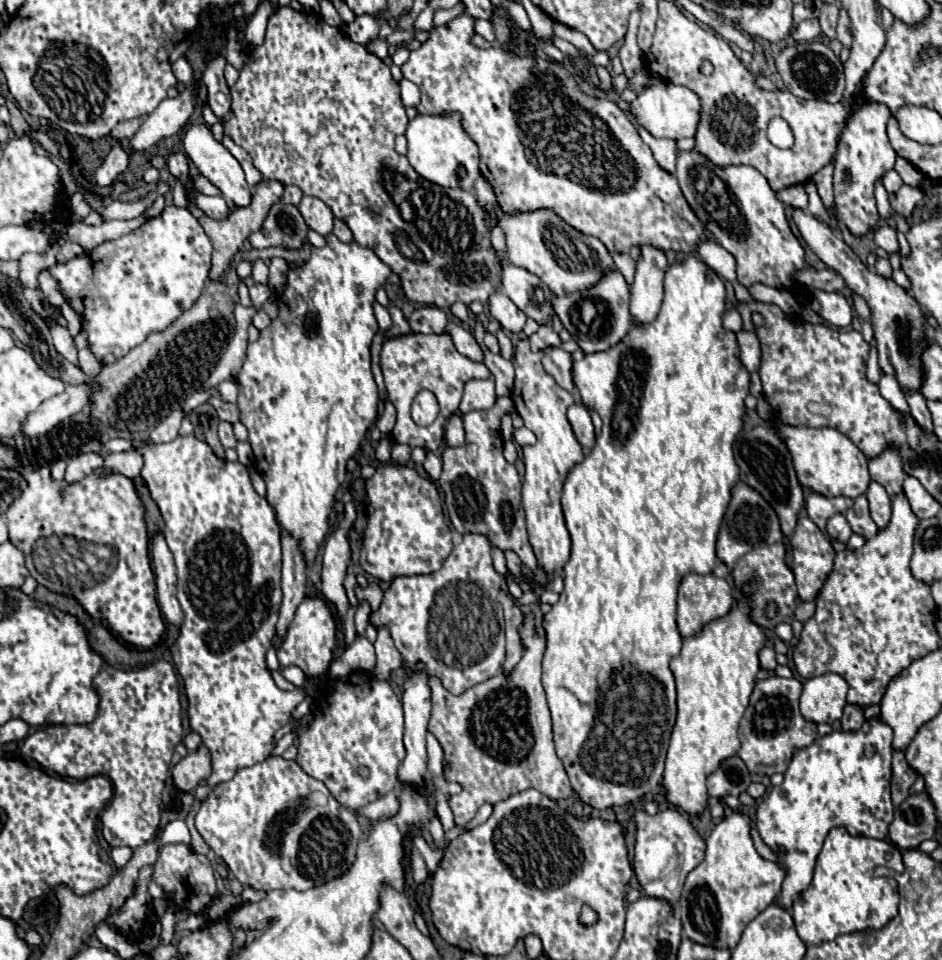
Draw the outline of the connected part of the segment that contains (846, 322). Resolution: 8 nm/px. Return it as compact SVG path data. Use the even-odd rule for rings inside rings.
M820 290L820 292L812 292L810 296L812 296L812 300L810 300L812 310L816 314L820 314L826 322L830 322L834 326L840 326L840 328L850 326L852 308L842 294Z

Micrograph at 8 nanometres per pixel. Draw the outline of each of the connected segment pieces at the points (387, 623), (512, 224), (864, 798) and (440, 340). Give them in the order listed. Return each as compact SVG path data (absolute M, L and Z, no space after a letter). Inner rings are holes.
M462 536L462 544L454 546L452 556L456 560L446 560L434 576L396 576L384 592L380 608L370 612L370 624L392 632L406 674L412 674L416 664L424 664L426 676L436 676L448 692L462 694L502 670L506 638L498 592L504 578L492 566L486 536Z
M540 210L516 216L502 214L500 226L506 232L508 260L536 274L556 296L588 290L596 286L602 280L602 276L616 270L610 252L598 238L574 230L572 226L564 224L564 220L560 220L554 212Z
M872 718L864 722L864 726L858 732L832 732L824 738L816 738L816 742L792 758L788 764L788 770L784 772L784 782L780 786L774 786L770 794L764 796L764 800L758 804L758 818L756 828L764 840L764 844L776 852L782 858L782 870L784 870L784 882L782 892L776 900L778 906L790 910L792 902L808 888L812 876L812 868L816 864L816 856L820 854L820 848L824 844L824 836L836 828L844 826L852 836L868 836L886 840L888 838L888 824L894 816L894 806L890 800L890 788L888 780L892 776L890 760L892 760L892 728L882 724L878 718Z
M446 332L430 334L430 336L426 336L426 334L406 334L406 336L388 338L382 346L380 366L382 366L388 398L392 400L392 404L396 408L396 424L390 432L392 442L408 444L410 448L422 446L430 452L440 452L442 450L444 424L454 412L458 412L458 404L462 400L462 390L464 390L466 380L470 380L470 378L486 380L486 378L492 376L490 370L484 364L472 362L466 356L462 356L454 348L452 338ZM420 390L430 390L438 396L440 414L430 426L418 426L410 416L410 404L412 404L414 396Z

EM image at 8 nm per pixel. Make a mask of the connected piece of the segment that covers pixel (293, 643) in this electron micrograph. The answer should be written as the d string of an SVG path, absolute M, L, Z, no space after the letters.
M304 598L304 602L296 610L296 616L288 628L288 636L282 648L278 650L278 660L282 668L296 664L306 672L306 676L324 678L332 662L334 646L336 646L336 622L334 622L330 608L320 598Z

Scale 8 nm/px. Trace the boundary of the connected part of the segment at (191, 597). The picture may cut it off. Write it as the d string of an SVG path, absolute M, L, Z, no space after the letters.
M192 434L190 436L178 436L176 440L168 442L168 444L152 444L152 442L142 442L140 448L136 448L142 458L144 458L144 468L142 468L142 478L154 498L154 502L158 504L162 518L166 522L166 542L170 552L174 554L174 562L176 562L176 570L178 570L178 600L182 604L184 610L184 624L180 626L180 636L176 640L176 644L172 646L172 656L174 656L174 666L178 670L178 674L184 680L184 688L186 688L186 696L188 696L188 718L190 718L190 726L194 732L198 732L202 736L202 742L210 748L212 752L212 774L208 778L210 786L216 786L220 782L230 780L238 770L248 768L256 762L266 760L276 742L274 742L274 734L286 726L290 722L290 714L292 710L304 700L306 692L302 690L294 690L294 692L286 692L280 690L276 686L276 682L272 680L272 674L266 666L266 652L272 644L272 636L274 636L274 628L278 622L278 610L282 604L282 588L280 588L280 568L282 568L282 550L280 550L280 526L276 524L276 516L272 516L272 508L268 508L268 502L264 498L260 498L256 494L256 490L252 488L250 476L246 472L246 466L240 462L228 464L226 460L220 460L218 456L214 456L214 452L208 448L208 444L196 440Z

